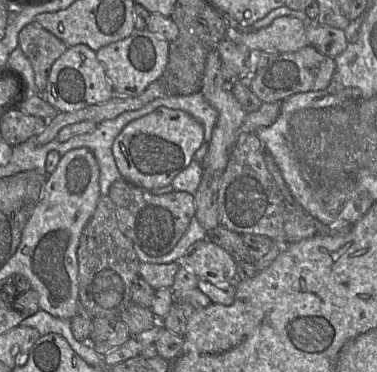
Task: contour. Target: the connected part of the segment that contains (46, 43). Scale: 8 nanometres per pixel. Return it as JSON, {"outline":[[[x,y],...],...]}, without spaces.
{"outline":[[[35,21],[23,27],[19,32],[18,47],[32,65],[36,92],[42,93],[52,64],[68,47]]]}

